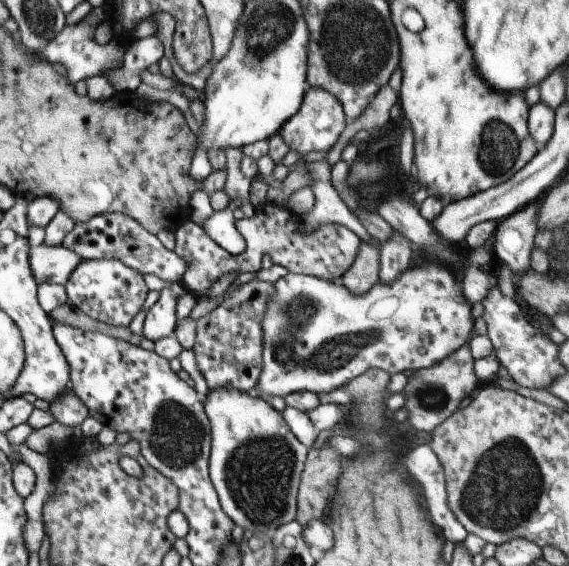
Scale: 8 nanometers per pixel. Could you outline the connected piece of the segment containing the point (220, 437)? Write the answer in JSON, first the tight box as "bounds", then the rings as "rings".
{"bounds":[202,387,309,534],"rings":[[[217,387],[207,391],[202,405],[210,424],[208,475],[221,510],[243,531],[271,534],[278,526],[293,521],[298,482],[309,448],[295,438],[280,413],[259,396],[251,397],[245,391]]]}

